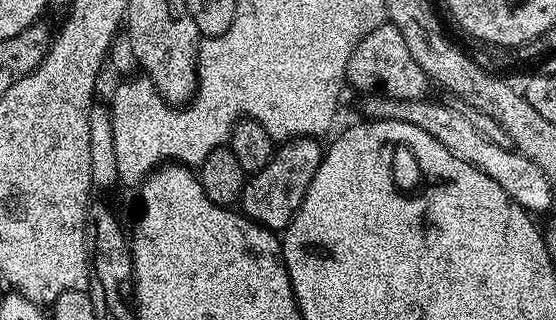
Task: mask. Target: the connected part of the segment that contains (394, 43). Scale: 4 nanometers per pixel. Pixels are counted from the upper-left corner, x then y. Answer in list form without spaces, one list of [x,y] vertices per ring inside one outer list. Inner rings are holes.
[[[386,20],[382,26],[375,28],[351,52],[351,60],[345,69],[345,76],[350,87],[362,90],[362,95],[385,94],[395,100],[415,100],[429,94],[431,83],[423,68],[411,56],[411,48],[407,48],[407,40],[403,40],[403,32]]]

